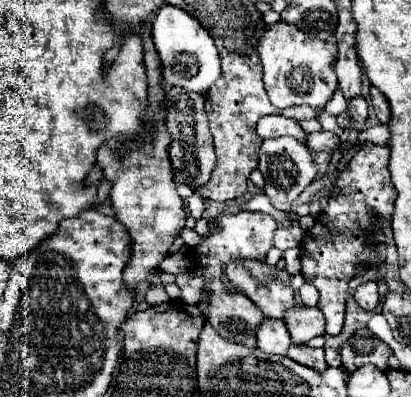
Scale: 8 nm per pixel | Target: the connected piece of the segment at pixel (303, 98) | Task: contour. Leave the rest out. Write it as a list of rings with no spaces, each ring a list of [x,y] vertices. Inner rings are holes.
[[[277,21],[267,25],[267,33],[259,43],[259,57],[265,71],[265,89],[271,103],[279,109],[293,105],[311,105],[323,109],[337,89],[335,61],[337,61],[337,41],[334,37],[321,41],[318,37],[309,37],[297,27]]]

